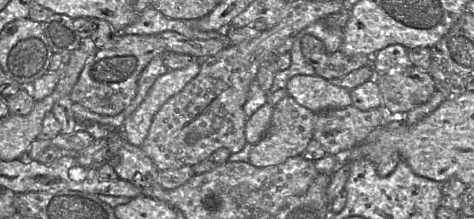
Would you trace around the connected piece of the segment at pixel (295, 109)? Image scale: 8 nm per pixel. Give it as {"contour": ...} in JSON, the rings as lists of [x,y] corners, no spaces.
{"contour":[[[286,96],[275,106],[270,125],[262,139],[252,146],[249,162],[255,167],[272,167],[300,156],[313,139],[315,114]]]}

